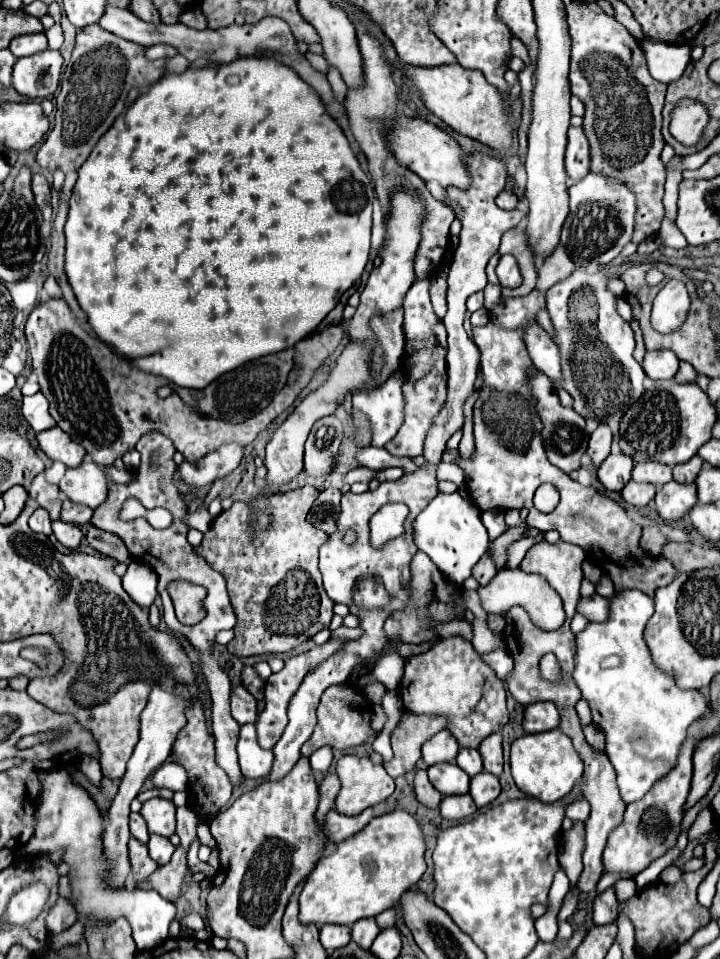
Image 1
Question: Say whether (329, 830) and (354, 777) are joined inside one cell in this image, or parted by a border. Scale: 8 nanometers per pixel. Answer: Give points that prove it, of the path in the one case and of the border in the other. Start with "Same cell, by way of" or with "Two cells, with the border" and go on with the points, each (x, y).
Two cells, with the border (334, 809), (346, 816), (357, 816), (366, 808), (375, 806)

